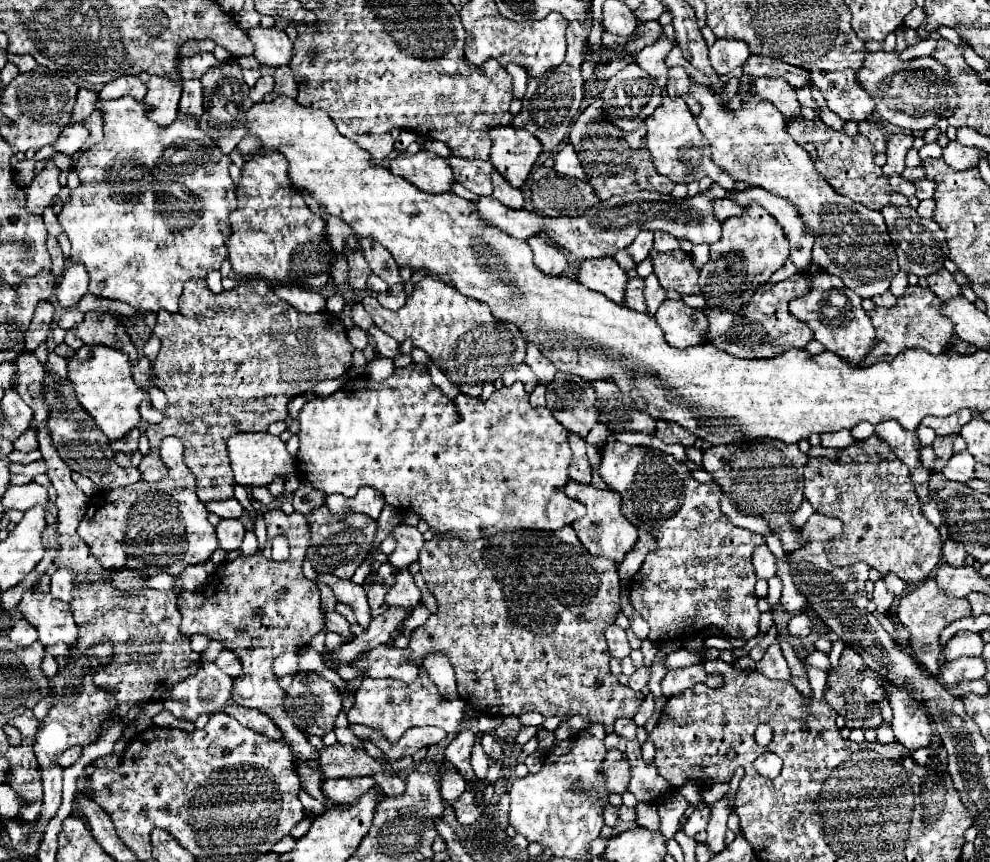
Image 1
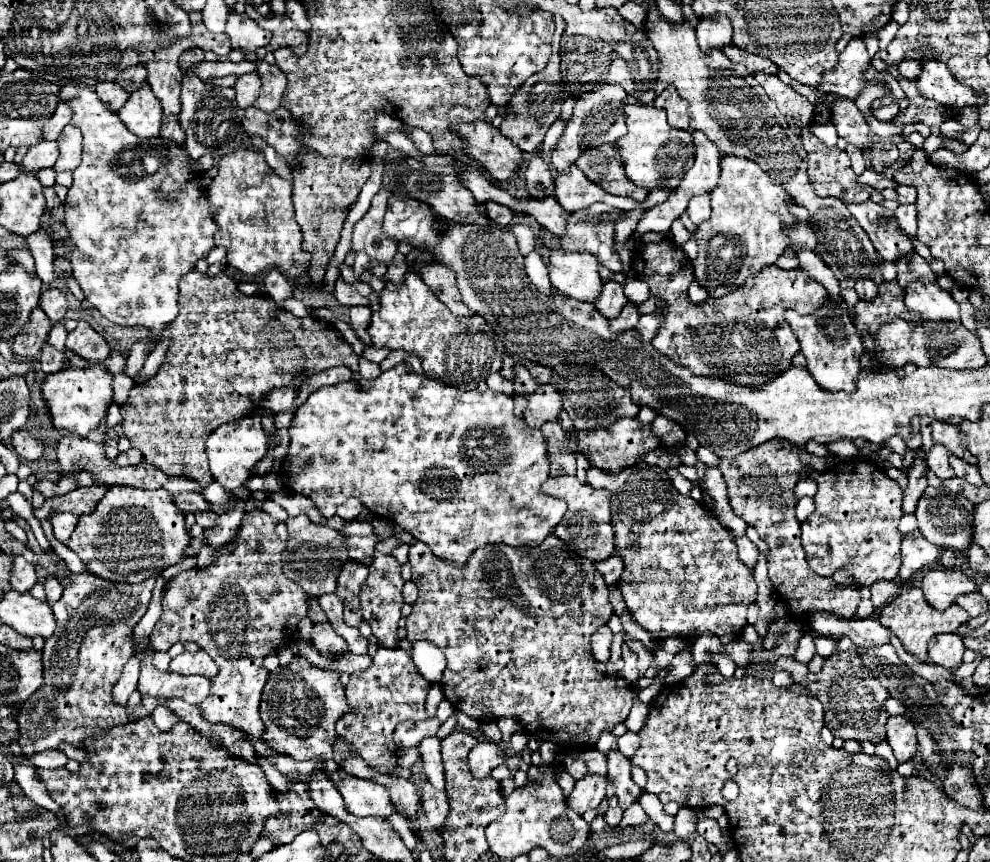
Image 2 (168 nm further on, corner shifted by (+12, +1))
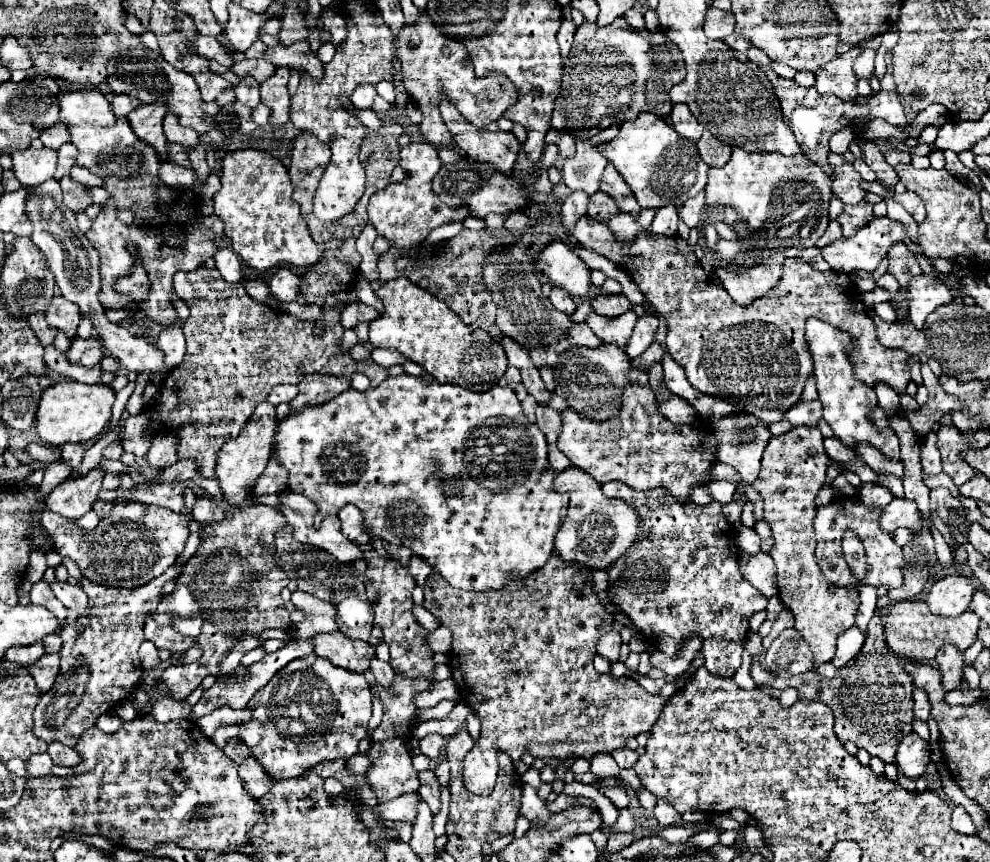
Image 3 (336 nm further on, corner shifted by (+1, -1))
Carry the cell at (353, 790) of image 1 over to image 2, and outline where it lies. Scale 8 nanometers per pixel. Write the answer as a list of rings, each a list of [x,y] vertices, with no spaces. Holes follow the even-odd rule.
[[[350,776],[346,780],[334,782],[342,794],[350,814],[354,816],[384,816],[388,818],[394,812],[394,804],[384,786]]]

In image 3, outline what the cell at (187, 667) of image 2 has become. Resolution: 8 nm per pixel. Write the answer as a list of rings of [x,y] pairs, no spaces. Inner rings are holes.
[[[201,662],[177,664],[177,666],[169,666],[163,672],[163,680],[165,680],[169,692],[175,696],[175,700],[183,700],[201,684],[201,680],[207,674],[209,674],[209,670]]]

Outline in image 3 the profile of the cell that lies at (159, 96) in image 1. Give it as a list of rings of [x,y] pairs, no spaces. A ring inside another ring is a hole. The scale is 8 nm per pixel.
[[[139,106],[135,108],[133,112],[129,112],[129,124],[133,128],[133,132],[145,140],[147,144],[155,146],[155,150],[159,152],[159,156],[163,160],[167,160],[167,138],[165,138],[165,132],[163,132],[163,124],[161,124],[161,118],[149,114],[149,110],[145,106]]]

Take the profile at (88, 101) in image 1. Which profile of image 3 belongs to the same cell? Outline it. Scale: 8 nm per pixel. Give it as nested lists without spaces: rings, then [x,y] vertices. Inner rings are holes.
[[[55,124],[49,130],[43,130],[41,142],[53,150],[57,150],[61,144],[69,142],[69,130],[63,128],[63,124]]]

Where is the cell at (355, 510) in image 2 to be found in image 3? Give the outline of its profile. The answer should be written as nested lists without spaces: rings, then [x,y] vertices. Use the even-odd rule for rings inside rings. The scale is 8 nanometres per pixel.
[[[347,504],[341,508],[339,512],[339,520],[341,520],[341,530],[347,538],[355,540],[359,538],[363,532],[365,532],[365,526],[363,526],[363,514],[357,506],[353,504]]]

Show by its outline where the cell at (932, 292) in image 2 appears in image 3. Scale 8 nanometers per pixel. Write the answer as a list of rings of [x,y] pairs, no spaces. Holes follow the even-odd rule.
[[[921,274],[909,284],[909,322],[915,328],[925,326],[925,318],[939,306],[953,302],[951,290],[935,276]]]

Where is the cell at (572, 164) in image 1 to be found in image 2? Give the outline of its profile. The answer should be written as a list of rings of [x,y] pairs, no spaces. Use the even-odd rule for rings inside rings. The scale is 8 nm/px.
[[[572,168],[568,174],[558,174],[554,182],[556,182],[556,200],[568,212],[588,208],[594,202],[604,202],[604,204],[610,204],[612,208],[624,210],[624,212],[641,206],[641,202],[634,202],[630,197],[610,196],[600,186],[590,182],[578,168]]]

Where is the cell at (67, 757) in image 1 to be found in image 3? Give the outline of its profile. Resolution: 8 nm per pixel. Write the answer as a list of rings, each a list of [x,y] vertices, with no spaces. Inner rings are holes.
[[[45,752],[45,754],[37,754],[37,756],[31,756],[27,762],[27,772],[29,772],[29,776],[33,776],[33,778],[37,778],[37,776],[47,776],[47,774],[51,774],[51,770],[53,770],[53,760],[51,760],[51,756]]]

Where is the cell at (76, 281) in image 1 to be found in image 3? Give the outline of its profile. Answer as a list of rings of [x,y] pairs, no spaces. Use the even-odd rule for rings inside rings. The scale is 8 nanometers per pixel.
[[[57,300],[47,312],[47,324],[63,330],[67,336],[75,338],[77,334],[77,326],[79,326],[79,308],[73,304],[73,302],[67,302],[67,300]]]

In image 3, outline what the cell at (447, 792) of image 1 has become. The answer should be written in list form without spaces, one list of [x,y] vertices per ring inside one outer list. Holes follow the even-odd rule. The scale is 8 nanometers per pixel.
[[[429,734],[429,736],[425,736],[425,738],[419,742],[419,746],[421,746],[421,752],[423,752],[425,756],[429,756],[431,760],[439,760],[441,750],[443,750],[443,746],[445,746],[445,738],[439,736],[439,734]]]

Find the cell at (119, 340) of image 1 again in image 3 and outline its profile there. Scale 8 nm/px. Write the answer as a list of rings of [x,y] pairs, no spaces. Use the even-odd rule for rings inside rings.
[[[75,338],[67,352],[69,362],[83,364],[87,368],[97,366],[103,360],[103,356],[105,352],[103,352],[103,344],[99,338]]]

